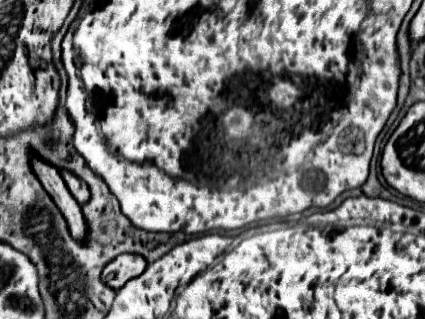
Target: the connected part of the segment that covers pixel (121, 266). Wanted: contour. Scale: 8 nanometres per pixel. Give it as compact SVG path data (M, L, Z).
M120 254L114 258L106 268L102 270L102 280L106 286L118 290L122 288L128 280L140 276L146 268L146 260L138 254Z

